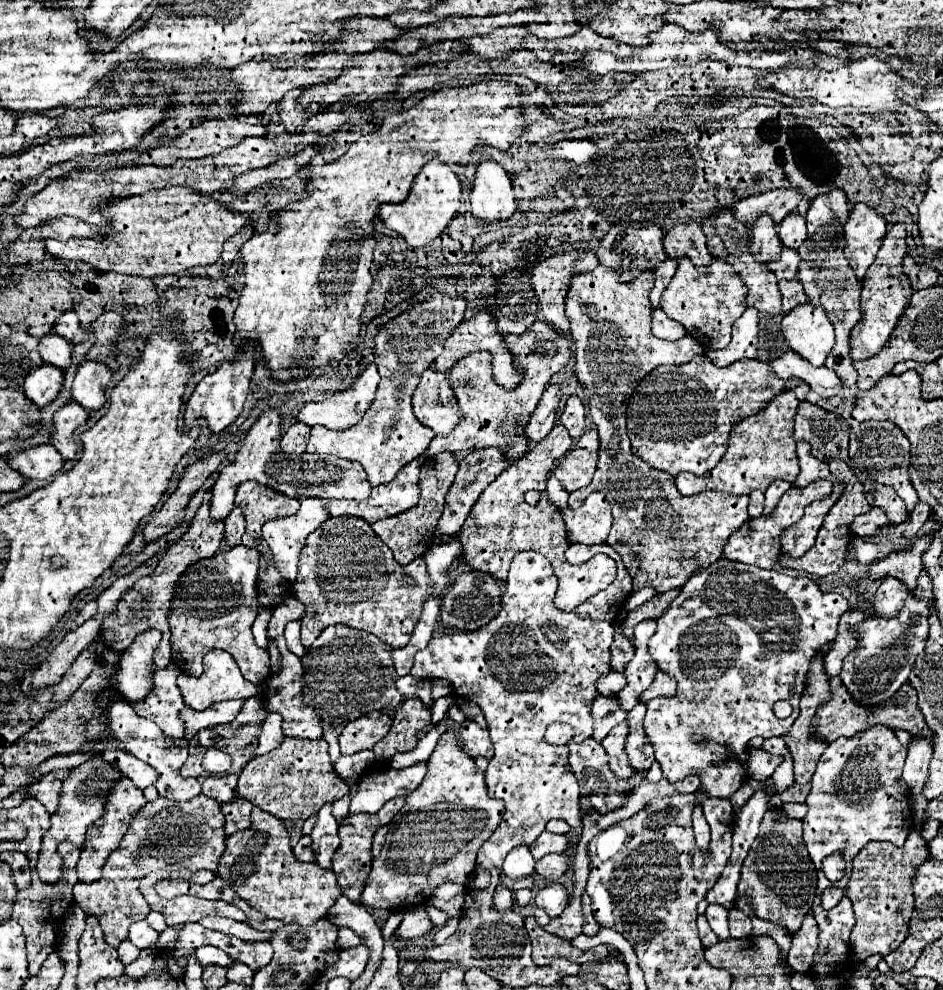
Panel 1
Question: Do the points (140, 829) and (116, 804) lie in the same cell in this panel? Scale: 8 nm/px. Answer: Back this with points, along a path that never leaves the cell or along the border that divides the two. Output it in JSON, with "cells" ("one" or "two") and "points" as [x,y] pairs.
{"cells":"two","points":[[103,869],[109,856],[119,847],[123,836],[128,832],[129,826],[132,824],[137,812],[140,812],[141,808],[144,808],[148,802]]}

